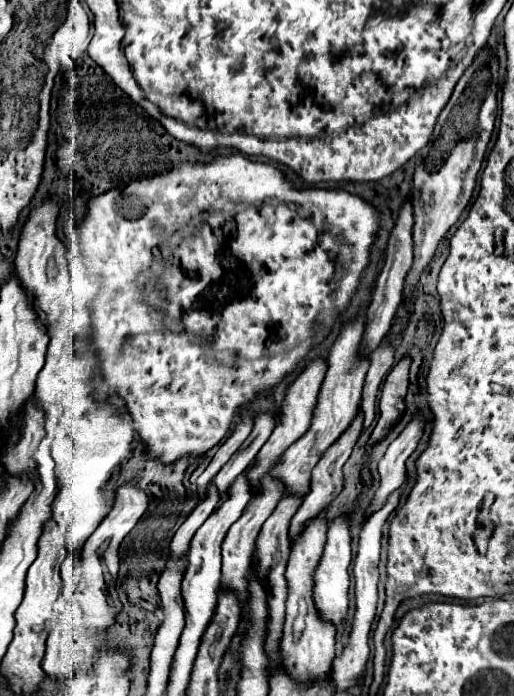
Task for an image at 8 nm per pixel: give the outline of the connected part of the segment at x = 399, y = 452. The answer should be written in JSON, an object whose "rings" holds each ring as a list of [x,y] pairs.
{"rings":[[[413,418],[407,428],[399,434],[395,442],[387,448],[383,460],[379,462],[379,488],[373,494],[367,512],[365,512],[365,522],[369,516],[377,510],[383,508],[387,498],[403,486],[405,482],[405,460],[411,456],[411,452],[417,448],[417,442],[423,434],[423,422],[419,418]]]}

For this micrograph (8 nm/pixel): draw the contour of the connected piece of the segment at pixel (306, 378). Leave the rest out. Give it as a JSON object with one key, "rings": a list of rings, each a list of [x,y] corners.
{"rings":[[[315,360],[315,362],[309,362],[307,368],[297,376],[297,380],[287,388],[287,396],[281,404],[281,410],[279,410],[279,426],[275,426],[275,430],[271,432],[269,440],[263,444],[263,448],[259,450],[259,454],[255,456],[253,460],[253,466],[251,470],[247,472],[247,480],[253,488],[253,496],[257,494],[257,490],[261,488],[261,478],[273,468],[275,460],[279,460],[279,456],[293,444],[297,442],[305,432],[307,428],[311,426],[311,418],[313,418],[313,410],[315,410],[315,404],[317,404],[317,396],[319,396],[319,390],[321,390],[321,384],[325,380],[325,372],[327,372],[327,364],[323,360]]]}

